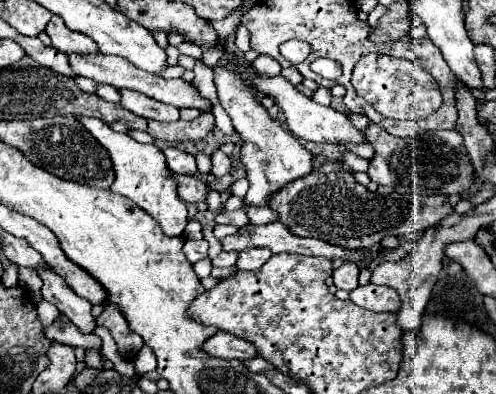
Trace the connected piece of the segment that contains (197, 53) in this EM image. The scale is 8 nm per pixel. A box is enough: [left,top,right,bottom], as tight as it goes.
[177,42,203,61]

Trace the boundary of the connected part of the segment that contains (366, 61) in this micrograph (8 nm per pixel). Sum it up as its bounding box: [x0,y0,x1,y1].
[352,54,442,120]

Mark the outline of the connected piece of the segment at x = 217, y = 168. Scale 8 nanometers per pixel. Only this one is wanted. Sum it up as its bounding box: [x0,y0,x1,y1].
[212,150,232,178]

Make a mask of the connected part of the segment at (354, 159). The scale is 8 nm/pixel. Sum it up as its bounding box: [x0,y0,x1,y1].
[342,152,370,172]

